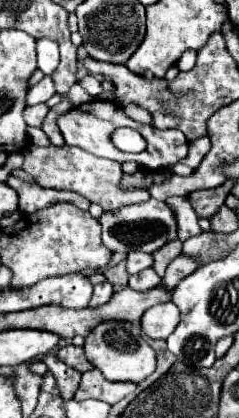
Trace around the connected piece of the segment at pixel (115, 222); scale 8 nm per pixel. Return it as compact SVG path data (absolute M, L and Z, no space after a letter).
M149 199L147 203L141 203L141 205L129 205L115 213L107 211L101 215L99 223L103 227L103 243L111 251L135 251L137 249L137 251L153 253L165 243L173 241L177 235L175 217L171 215L171 209L163 201L157 201L157 199Z

